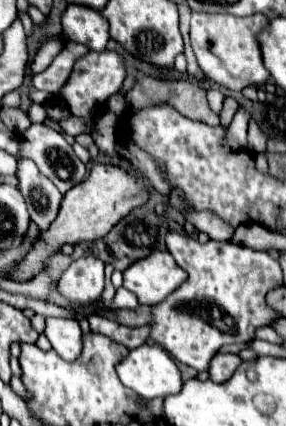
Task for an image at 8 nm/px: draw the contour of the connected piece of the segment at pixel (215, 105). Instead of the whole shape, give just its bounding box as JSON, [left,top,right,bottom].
[207,90,224,116]

